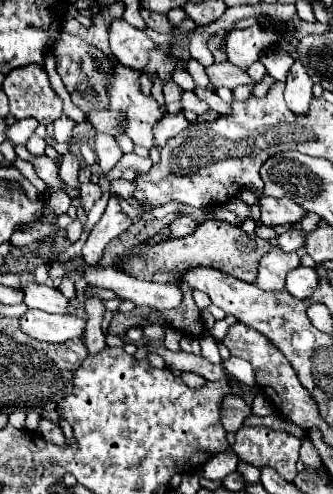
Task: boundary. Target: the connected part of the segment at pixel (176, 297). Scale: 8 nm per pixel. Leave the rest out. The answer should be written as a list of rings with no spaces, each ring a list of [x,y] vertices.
[[[82,267],[78,273],[88,281],[88,285],[104,287],[116,293],[118,299],[128,299],[136,305],[172,309],[182,303],[182,293],[176,285],[168,283],[150,283],[134,279],[114,267]]]

